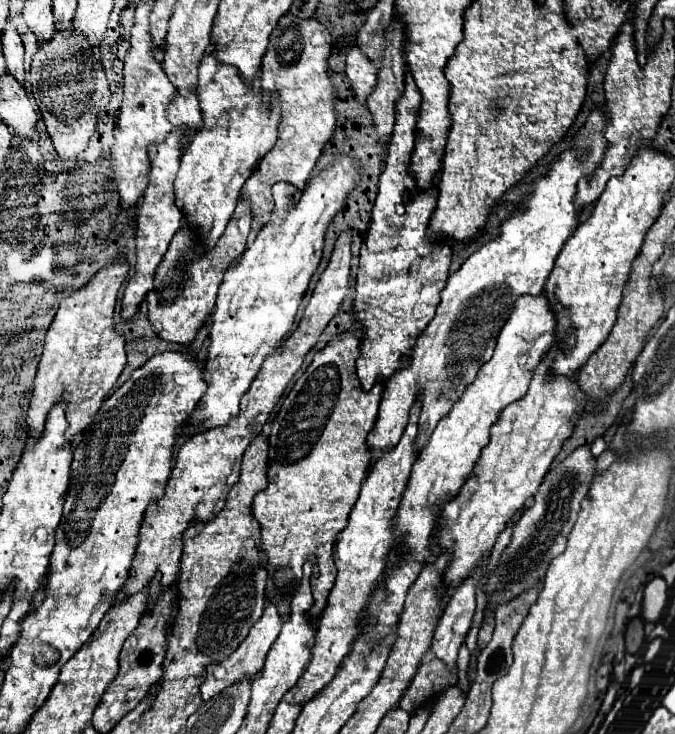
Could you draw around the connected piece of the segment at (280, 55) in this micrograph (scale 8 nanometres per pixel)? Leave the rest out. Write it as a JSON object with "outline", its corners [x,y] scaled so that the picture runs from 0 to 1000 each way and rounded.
{"outline":[[[419,20],[410,37],[401,42],[399,64],[390,75],[387,119],[393,127],[404,121],[416,129],[416,168],[413,189],[407,200],[390,214],[378,236],[360,252],[360,263],[372,277],[372,290],[384,298],[384,309],[396,304],[404,287],[401,252],[425,247],[443,260],[452,255],[461,230],[476,211],[481,195],[496,178],[496,119],[487,105],[487,75],[490,75],[490,45],[470,26],[443,26],[440,20]]]}

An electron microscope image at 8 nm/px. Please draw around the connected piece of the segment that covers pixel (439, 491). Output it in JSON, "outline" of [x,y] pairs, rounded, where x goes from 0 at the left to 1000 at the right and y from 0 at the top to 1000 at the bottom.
{"outline":[[[804,399],[801,405],[766,405],[757,421],[757,432],[745,440],[742,451],[733,459],[730,486],[710,500],[707,516],[692,525],[686,538],[671,549],[668,560],[647,576],[644,587],[636,595],[636,604],[621,614],[621,623],[609,639],[606,661],[597,672],[582,723],[585,740],[591,740],[591,734],[603,737],[603,748],[609,753],[603,753],[603,759],[591,764],[591,772],[585,772],[579,778],[579,786],[573,789],[573,822],[564,824],[564,832],[559,838],[559,868],[573,865],[591,846],[600,811],[627,770],[636,764],[633,737],[644,721],[647,691],[680,672],[704,628],[710,625],[713,612],[724,604],[724,584],[736,574],[739,560],[778,538],[790,503],[822,467],[822,448],[822,424],[813,418],[813,410]]]}

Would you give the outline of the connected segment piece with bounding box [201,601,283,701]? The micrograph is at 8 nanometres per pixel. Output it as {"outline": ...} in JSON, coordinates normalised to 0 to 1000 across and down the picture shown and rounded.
{"outline":[[[396,819],[393,830],[390,830],[390,838],[387,843],[372,854],[369,865],[360,871],[360,876],[348,884],[348,890],[342,890],[333,901],[327,903],[316,903],[307,909],[307,917],[304,917],[304,931],[298,933],[298,950],[301,955],[313,952],[316,947],[321,947],[324,941],[330,941],[333,936],[339,936],[342,931],[348,931],[354,922],[375,922],[378,917],[384,917],[390,911],[390,903],[393,903],[393,895],[399,890],[399,881],[401,876],[410,871],[410,865],[416,862],[416,849],[419,849],[419,841],[410,830],[410,822],[407,819]]]}

